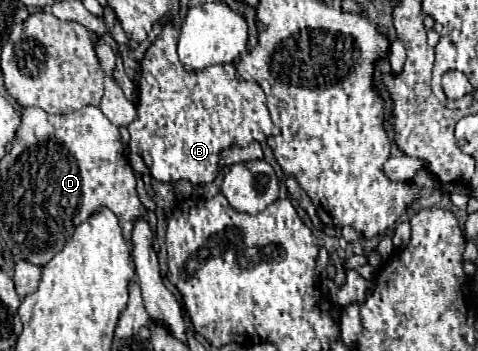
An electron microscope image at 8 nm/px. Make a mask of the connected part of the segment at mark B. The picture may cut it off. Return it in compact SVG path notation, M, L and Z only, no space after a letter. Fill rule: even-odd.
M166 24L140 62L136 104L138 118L128 124L130 148L132 152L142 156L154 180L174 182L180 178L188 178L192 184L204 184L212 182L218 176L222 150L232 146L246 148L252 140L266 142L266 138L276 136L280 130L270 120L264 90L256 82L242 80L234 64L212 64L204 70L188 72L176 54L178 36L180 30L174 24Z

